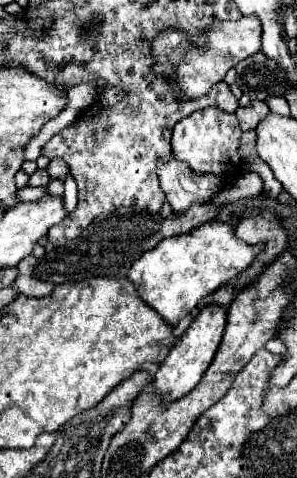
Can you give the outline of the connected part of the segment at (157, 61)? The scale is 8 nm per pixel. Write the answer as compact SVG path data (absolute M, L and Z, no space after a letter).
M241 17L239 21L221 21L213 23L203 31L205 43L197 45L191 37L179 29L161 31L151 41L151 71L157 77L163 77L171 83L179 95L177 101L195 101L209 93L209 89L223 81L225 73L235 67L241 59L255 55L261 49L261 23L257 17Z

